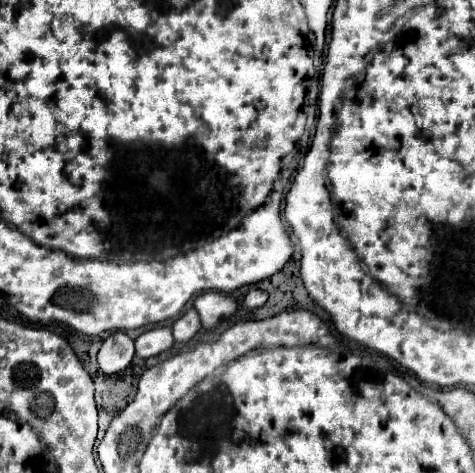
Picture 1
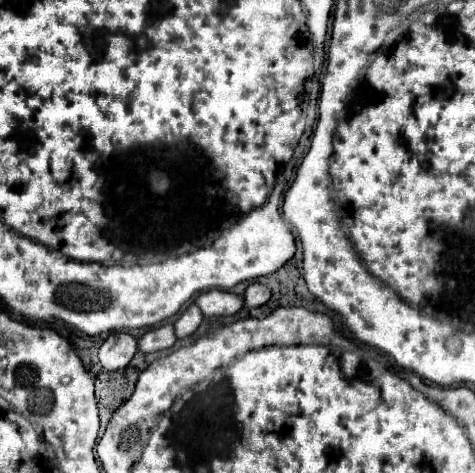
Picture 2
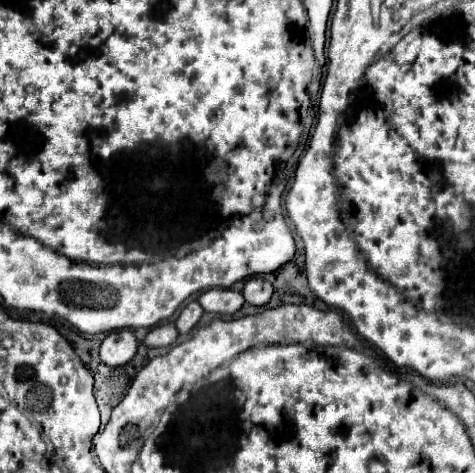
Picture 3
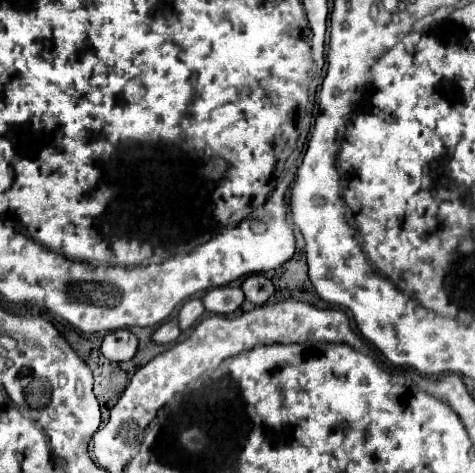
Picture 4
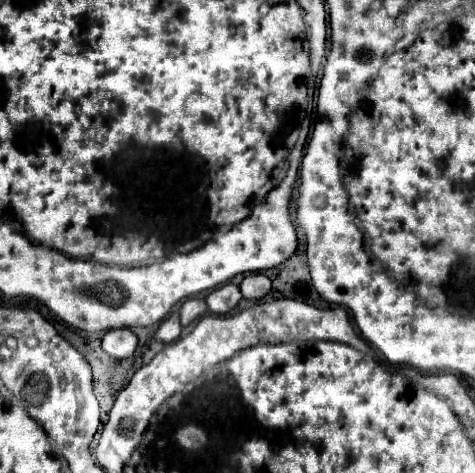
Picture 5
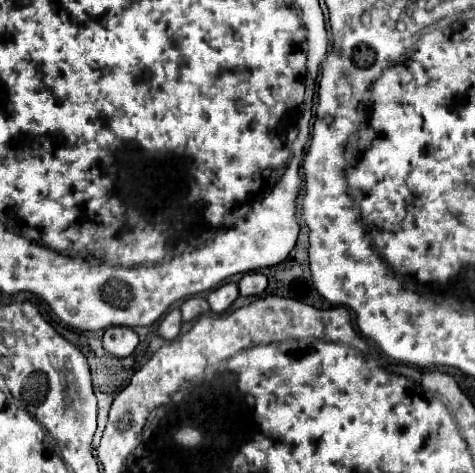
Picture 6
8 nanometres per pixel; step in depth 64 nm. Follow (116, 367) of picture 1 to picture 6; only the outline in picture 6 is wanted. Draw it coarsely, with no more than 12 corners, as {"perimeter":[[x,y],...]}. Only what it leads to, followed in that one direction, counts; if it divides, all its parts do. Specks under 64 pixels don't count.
{"perimeter":[[132,328],[104,332],[104,350],[126,358],[138,346]]}

